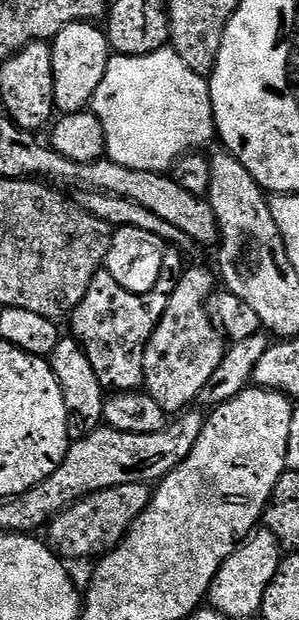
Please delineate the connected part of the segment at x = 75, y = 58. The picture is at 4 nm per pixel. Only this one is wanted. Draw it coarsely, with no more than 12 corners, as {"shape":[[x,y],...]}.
{"shape":[[74,22],[53,40],[55,104],[88,109],[113,51],[106,33]]}

